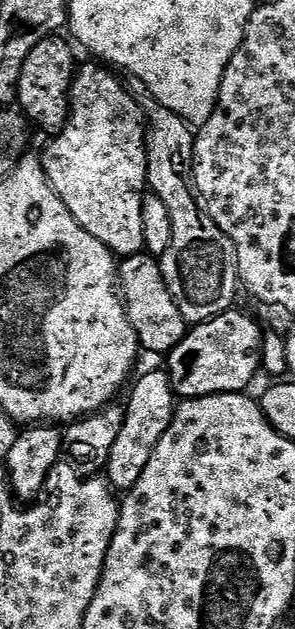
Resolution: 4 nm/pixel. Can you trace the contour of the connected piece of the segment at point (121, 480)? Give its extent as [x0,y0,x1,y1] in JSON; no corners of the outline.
[104,371,176,494]

